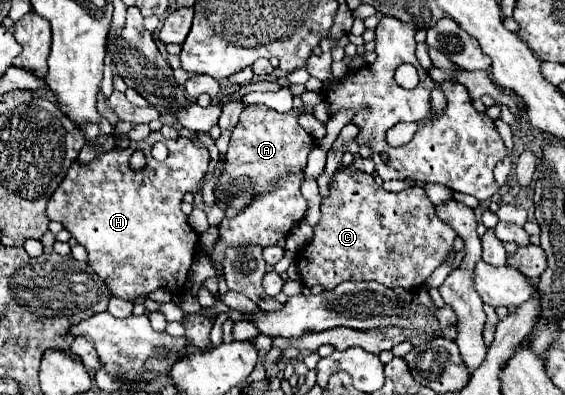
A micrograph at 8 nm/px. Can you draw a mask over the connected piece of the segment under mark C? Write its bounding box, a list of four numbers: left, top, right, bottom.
[296,167,456,291]

